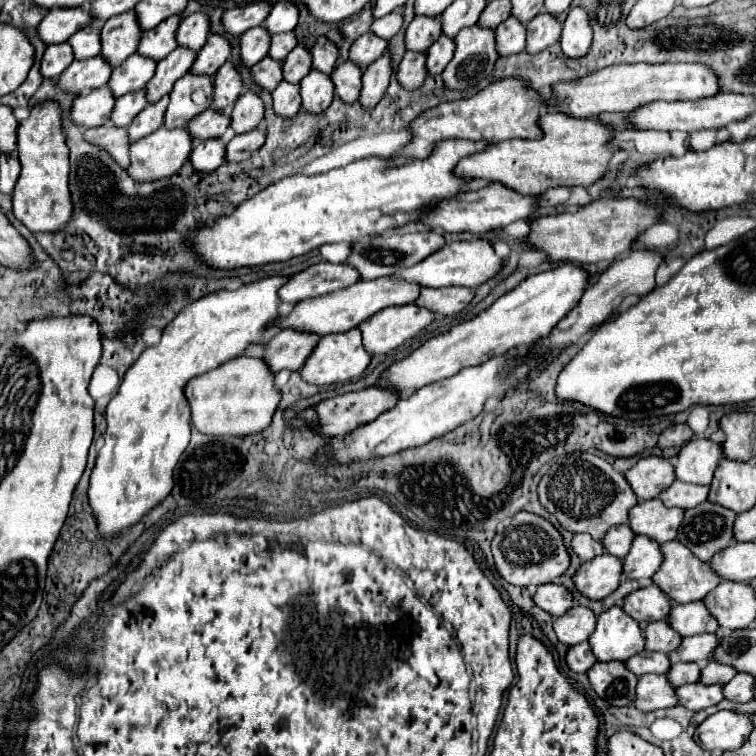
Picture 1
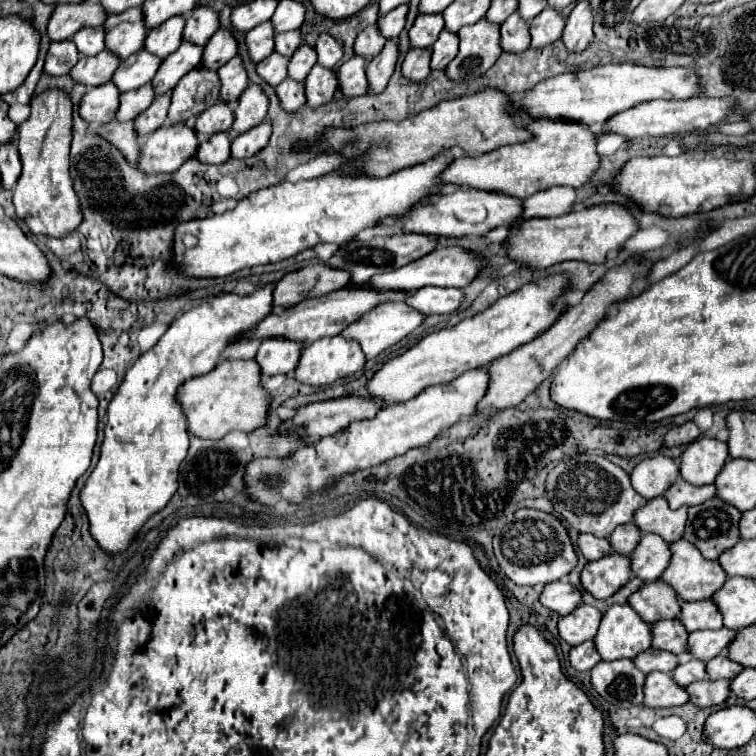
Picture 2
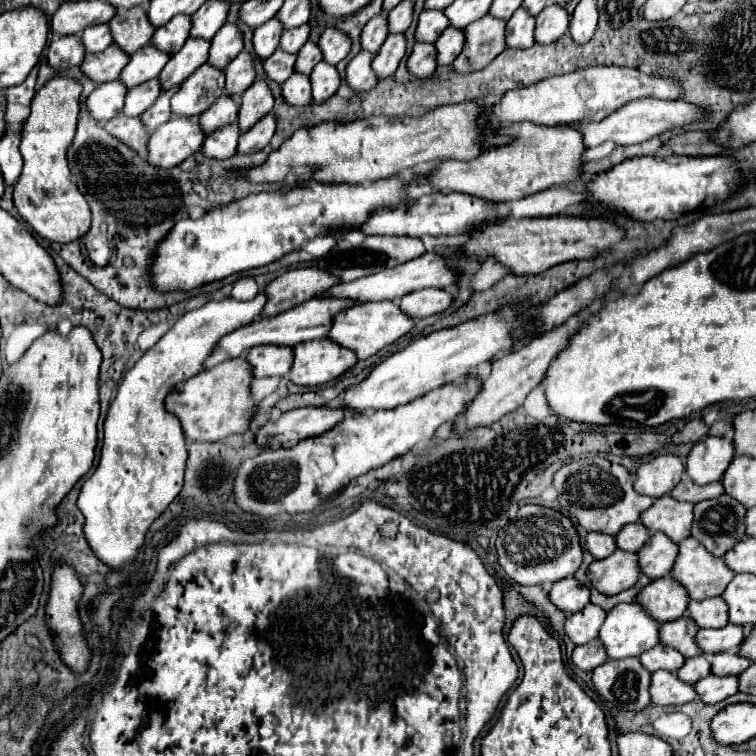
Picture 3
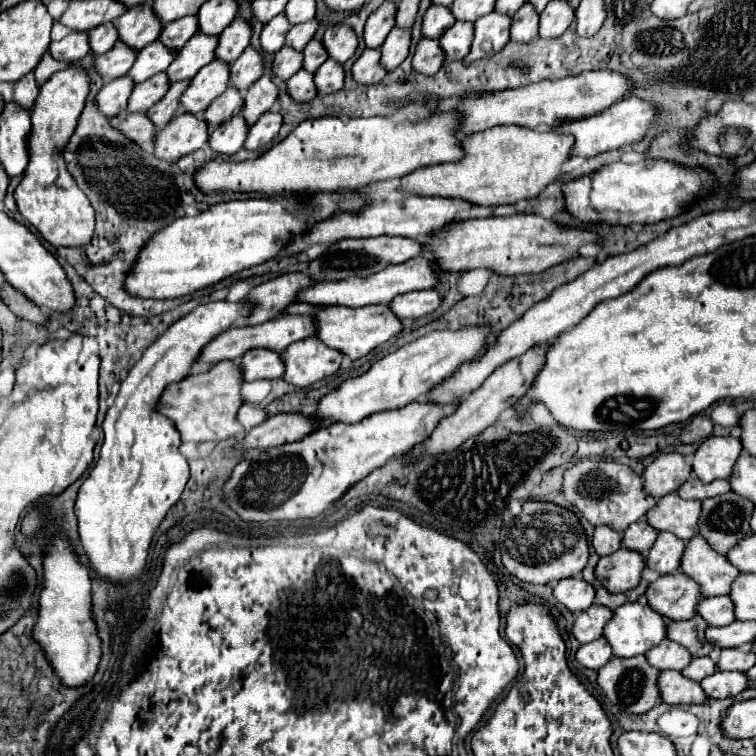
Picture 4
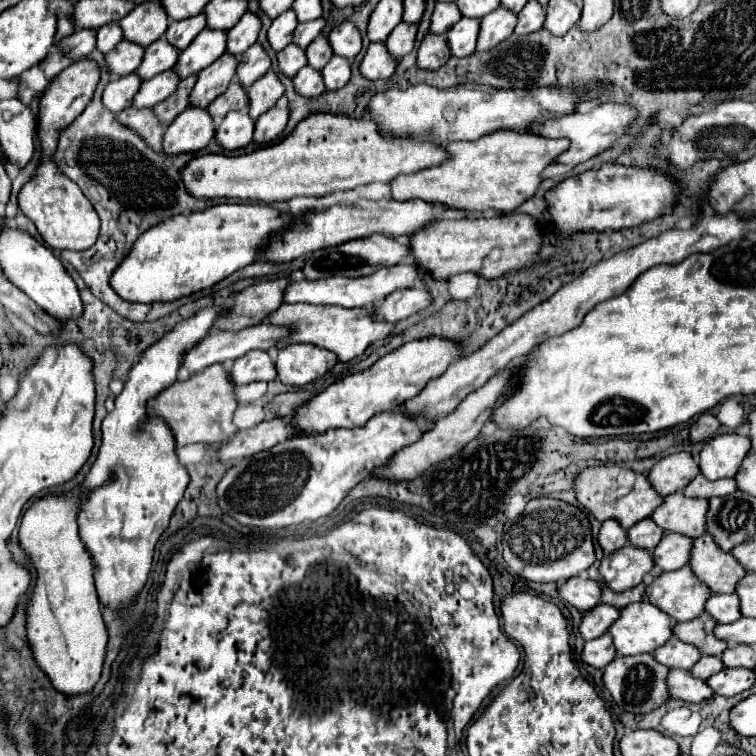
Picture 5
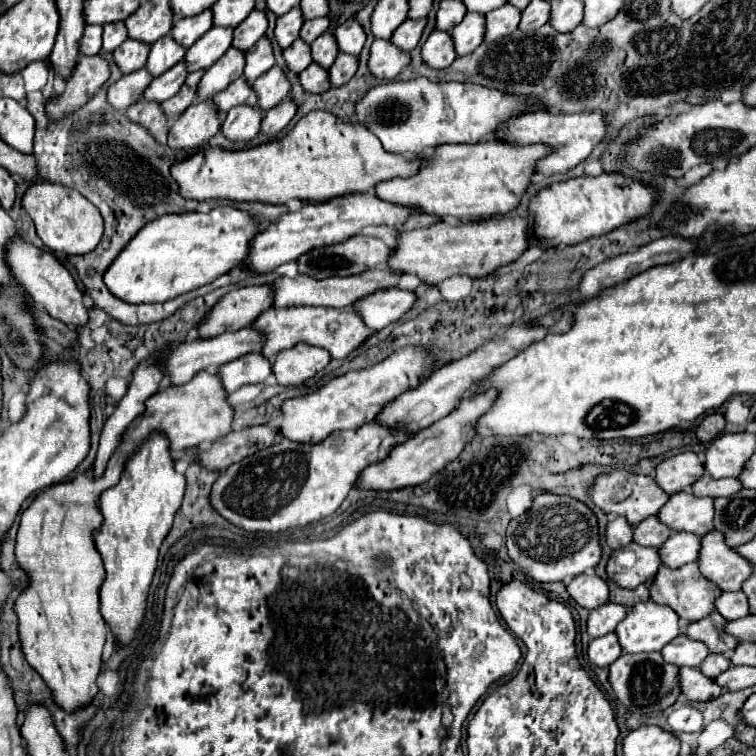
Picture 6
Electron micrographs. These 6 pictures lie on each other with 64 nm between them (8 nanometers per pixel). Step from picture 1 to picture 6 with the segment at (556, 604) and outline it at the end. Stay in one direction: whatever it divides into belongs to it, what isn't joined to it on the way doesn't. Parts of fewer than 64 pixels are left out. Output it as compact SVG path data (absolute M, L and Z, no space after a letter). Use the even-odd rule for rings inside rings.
M580 574L568 586L566 592L570 598L586 610L594 610L596 606L608 602L608 584L606 580L598 578L596 574Z

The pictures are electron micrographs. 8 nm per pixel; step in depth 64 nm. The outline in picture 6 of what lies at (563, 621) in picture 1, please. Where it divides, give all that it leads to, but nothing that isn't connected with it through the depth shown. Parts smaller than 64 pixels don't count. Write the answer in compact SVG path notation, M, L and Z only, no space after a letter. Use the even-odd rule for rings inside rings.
M606 602L600 608L594 608L586 622L586 632L590 638L604 636L608 632L614 632L616 624L626 616L626 608L622 604Z

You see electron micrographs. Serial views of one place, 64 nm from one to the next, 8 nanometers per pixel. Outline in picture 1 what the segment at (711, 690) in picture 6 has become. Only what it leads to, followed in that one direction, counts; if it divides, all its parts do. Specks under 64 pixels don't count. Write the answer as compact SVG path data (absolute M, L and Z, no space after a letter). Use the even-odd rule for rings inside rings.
M640 676L636 684L636 698L632 702L634 708L642 712L652 712L658 708L668 708L676 704L674 688L668 684L666 676Z

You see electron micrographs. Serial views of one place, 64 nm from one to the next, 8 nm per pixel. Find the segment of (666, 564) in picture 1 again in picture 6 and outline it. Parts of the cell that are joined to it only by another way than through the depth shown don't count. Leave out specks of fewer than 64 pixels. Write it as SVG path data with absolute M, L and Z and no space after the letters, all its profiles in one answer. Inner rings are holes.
M712 530L700 540L698 570L706 580L714 582L720 590L738 592L740 584L750 576L754 568L734 548L728 548L724 544L720 532Z

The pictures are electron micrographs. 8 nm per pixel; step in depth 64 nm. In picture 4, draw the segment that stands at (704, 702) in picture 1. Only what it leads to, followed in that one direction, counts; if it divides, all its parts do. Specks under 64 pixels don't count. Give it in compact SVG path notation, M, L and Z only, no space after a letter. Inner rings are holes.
M716 672L712 676L706 676L700 686L704 688L704 694L708 698L734 698L742 690L746 690L746 680L742 672Z

